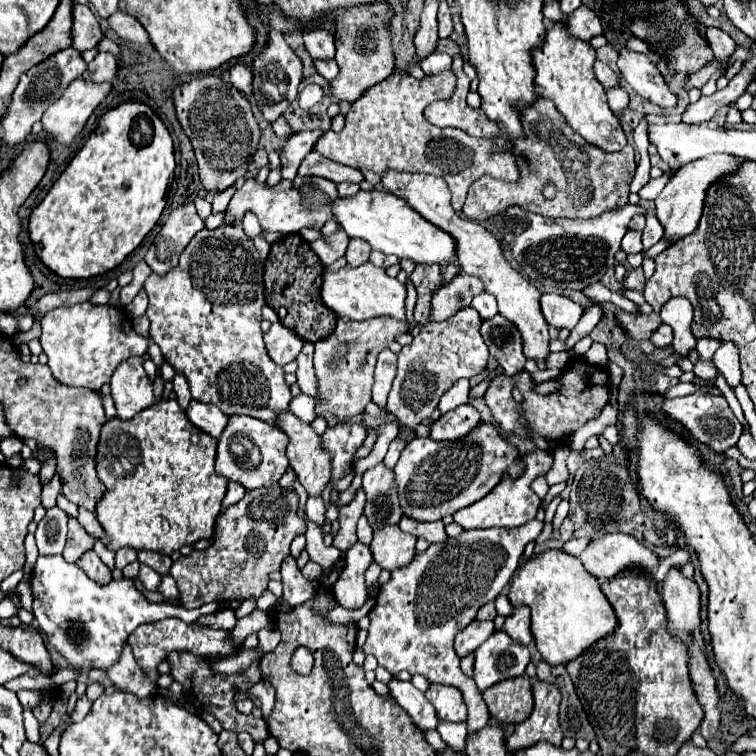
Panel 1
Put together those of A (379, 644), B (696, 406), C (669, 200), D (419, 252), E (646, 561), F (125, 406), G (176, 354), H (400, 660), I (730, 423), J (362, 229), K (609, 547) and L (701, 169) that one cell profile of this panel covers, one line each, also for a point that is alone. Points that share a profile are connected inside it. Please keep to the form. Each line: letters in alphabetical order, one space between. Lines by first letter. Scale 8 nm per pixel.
A H
B I
C L
D J
E K
F
G

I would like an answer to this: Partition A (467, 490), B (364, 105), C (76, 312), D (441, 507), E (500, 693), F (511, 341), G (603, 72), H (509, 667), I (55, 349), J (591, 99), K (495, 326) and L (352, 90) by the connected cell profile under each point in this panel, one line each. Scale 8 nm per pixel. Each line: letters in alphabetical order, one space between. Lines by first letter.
A D
B
C I
E
F K
G
H
J
L

